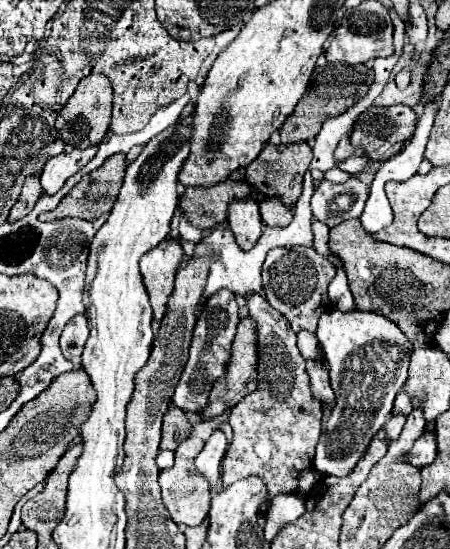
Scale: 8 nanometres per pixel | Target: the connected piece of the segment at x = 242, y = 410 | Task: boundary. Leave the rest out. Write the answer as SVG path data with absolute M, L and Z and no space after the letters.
M249 293L245 295L249 317L255 321L257 327L257 389L245 395L229 415L229 423L233 427L233 441L223 459L223 485L231 485L237 479L257 475L267 483L267 499L261 505L261 515L269 505L269 497L277 493L291 493L297 491L297 473L313 465L315 445L321 435L321 405L313 401L309 393L309 375L305 371L305 359L297 349L297 335L291 331L289 321L281 313L277 313L263 295Z

